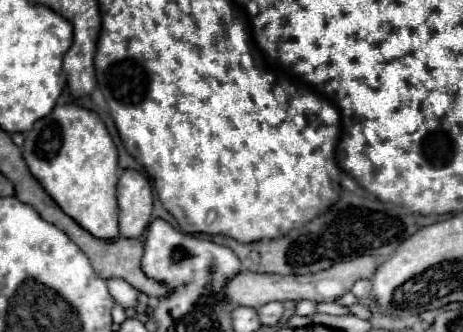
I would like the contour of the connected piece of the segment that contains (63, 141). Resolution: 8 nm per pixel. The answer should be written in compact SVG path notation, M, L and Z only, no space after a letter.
M77 104L55 106L55 110L41 118L27 134L23 158L43 190L81 228L99 240L119 238L115 196L117 148L95 112L89 112Z

